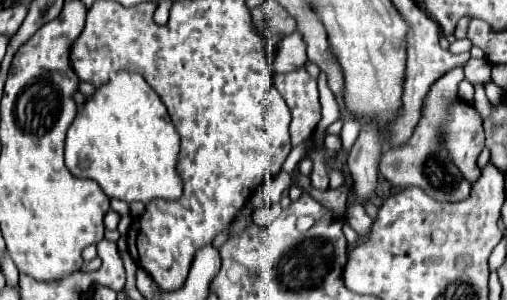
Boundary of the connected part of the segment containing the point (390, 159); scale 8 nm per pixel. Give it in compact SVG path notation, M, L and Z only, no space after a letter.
M455 67L447 75L443 75L425 97L425 111L419 119L413 137L399 149L387 149L379 163L379 173L393 185L401 187L421 187L429 197L437 201L463 201L471 193L471 183L465 183L459 169L449 161L445 147L441 147L437 125L445 117L445 107L451 101L457 101L457 85L463 81L463 69Z

